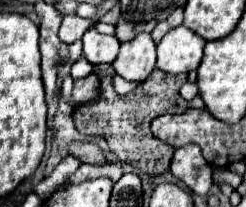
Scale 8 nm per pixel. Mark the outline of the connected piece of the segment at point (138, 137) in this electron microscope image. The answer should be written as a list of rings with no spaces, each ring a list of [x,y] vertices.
[[[153,70],[151,76],[141,82],[131,96],[131,100],[125,100],[125,96],[119,96],[113,88],[113,78],[105,76],[101,78],[101,90],[97,100],[89,104],[81,104],[75,108],[73,118],[75,118],[75,128],[81,134],[93,134],[101,136],[107,140],[109,150],[119,158],[119,162],[129,164],[137,168],[143,174],[157,176],[169,170],[169,162],[173,158],[173,148],[159,142],[151,130],[149,124],[155,116],[171,112],[171,114],[183,114],[187,110],[187,102],[181,100],[179,88],[181,84],[187,82],[187,74],[167,74],[163,70]]]

